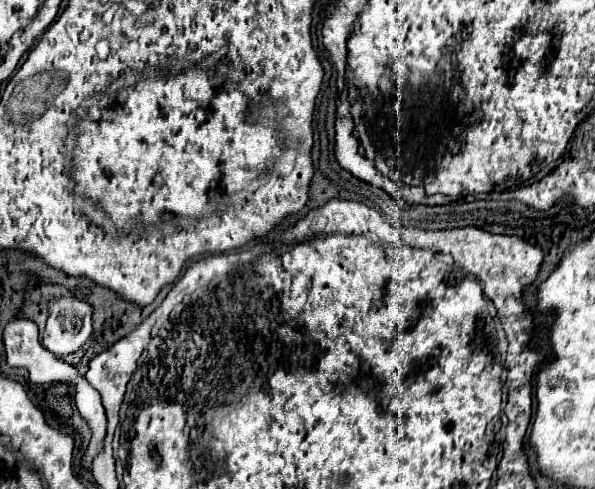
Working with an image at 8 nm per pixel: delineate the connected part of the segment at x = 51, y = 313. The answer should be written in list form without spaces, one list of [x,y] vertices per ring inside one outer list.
[[[58,296],[48,304],[42,344],[56,356],[76,352],[92,334],[92,306],[74,296]]]

